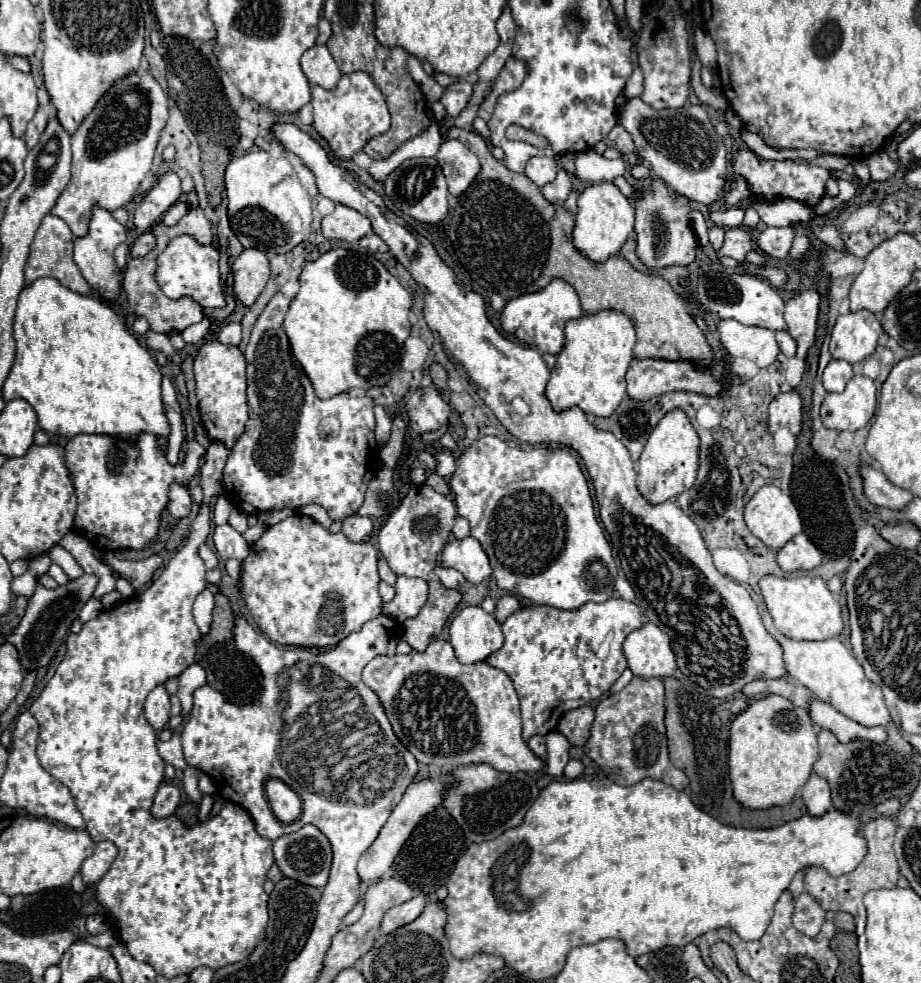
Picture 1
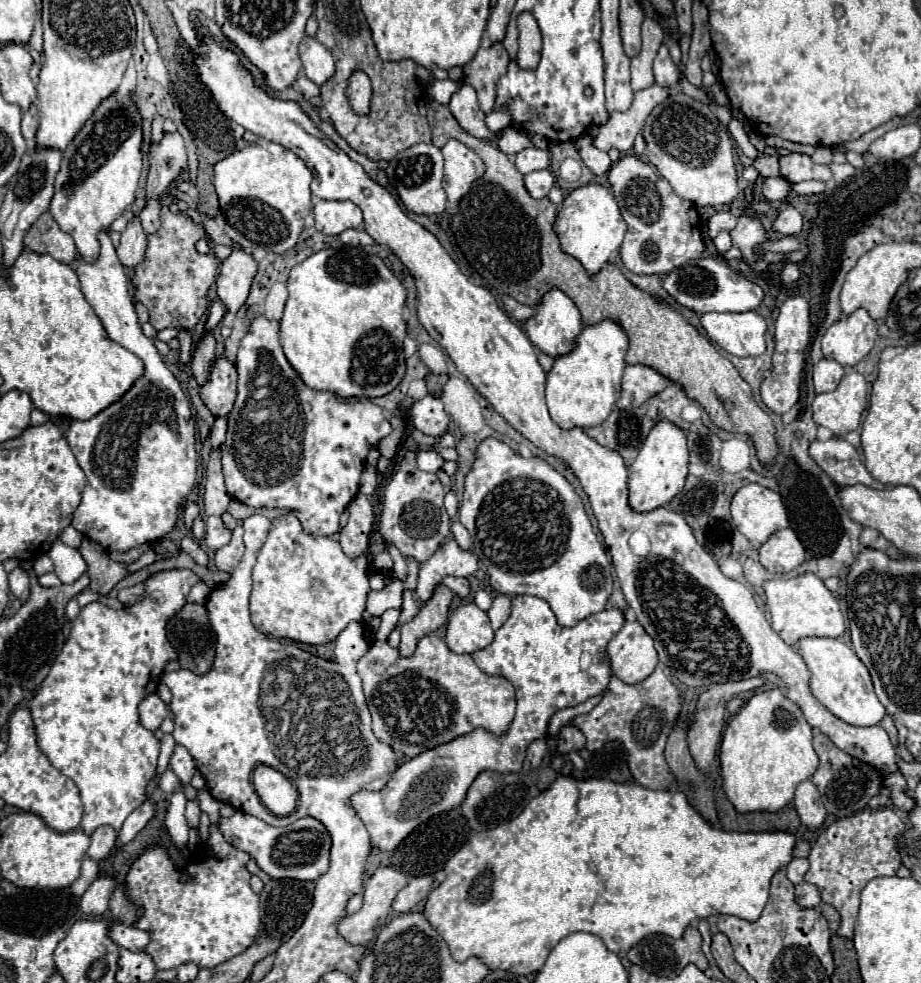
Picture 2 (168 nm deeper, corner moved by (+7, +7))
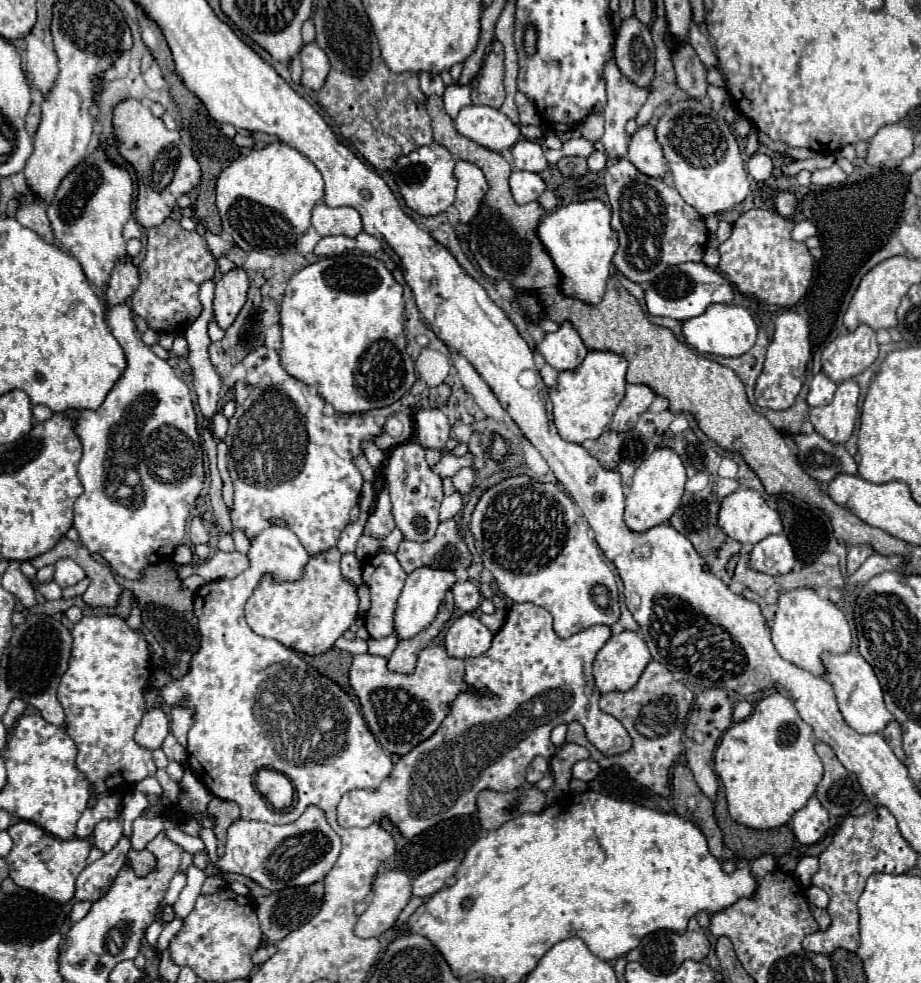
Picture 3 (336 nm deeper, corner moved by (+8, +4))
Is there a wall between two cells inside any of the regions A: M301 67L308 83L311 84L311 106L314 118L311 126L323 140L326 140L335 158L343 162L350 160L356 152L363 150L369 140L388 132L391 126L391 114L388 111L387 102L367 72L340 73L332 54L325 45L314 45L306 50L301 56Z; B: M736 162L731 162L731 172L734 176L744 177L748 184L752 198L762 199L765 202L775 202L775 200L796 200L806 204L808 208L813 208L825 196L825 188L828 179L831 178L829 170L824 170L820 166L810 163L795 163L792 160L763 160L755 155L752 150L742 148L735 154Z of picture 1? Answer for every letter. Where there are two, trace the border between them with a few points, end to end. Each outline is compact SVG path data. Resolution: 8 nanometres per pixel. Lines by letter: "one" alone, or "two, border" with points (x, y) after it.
A: two, border (343, 74), (331, 89), (325, 89), (319, 85), (311, 86)
B: one

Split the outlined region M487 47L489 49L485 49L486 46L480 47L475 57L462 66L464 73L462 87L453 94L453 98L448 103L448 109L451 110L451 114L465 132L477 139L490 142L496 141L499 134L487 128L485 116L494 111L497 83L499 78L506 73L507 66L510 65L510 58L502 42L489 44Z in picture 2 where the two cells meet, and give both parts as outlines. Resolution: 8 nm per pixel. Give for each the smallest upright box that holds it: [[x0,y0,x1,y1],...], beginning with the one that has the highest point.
[[462,42,510,114],[448,82,499,142]]

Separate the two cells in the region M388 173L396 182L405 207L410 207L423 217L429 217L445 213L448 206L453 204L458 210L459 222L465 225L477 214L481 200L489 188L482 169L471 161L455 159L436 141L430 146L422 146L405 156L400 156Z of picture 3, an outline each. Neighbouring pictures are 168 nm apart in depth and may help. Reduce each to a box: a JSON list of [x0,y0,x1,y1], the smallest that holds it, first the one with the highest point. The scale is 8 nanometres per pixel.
[[388,141,457,217],[453,159,489,225]]

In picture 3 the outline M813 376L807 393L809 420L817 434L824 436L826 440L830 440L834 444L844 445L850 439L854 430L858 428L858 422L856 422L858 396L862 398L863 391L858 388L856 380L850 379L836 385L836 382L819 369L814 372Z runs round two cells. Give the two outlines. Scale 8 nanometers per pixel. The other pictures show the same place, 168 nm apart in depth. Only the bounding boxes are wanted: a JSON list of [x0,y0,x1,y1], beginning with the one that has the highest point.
[[807,369,838,408],[809,379,863,445]]

